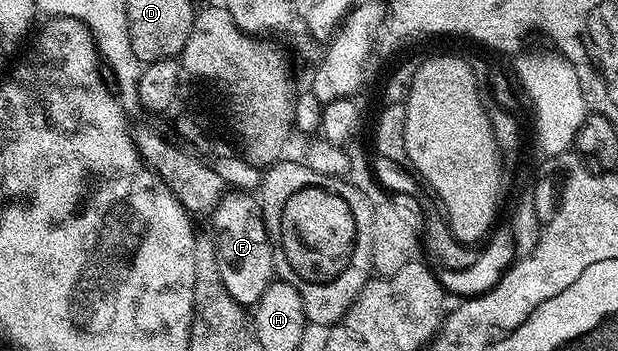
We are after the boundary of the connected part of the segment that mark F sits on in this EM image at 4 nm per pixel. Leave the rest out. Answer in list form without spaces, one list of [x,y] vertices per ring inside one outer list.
[[[227,190],[212,212],[216,236],[216,257],[220,265],[220,277],[228,293],[236,297],[243,307],[253,308],[264,297],[264,289],[275,282],[274,250],[270,247],[270,235],[262,216],[262,204],[246,191]]]

